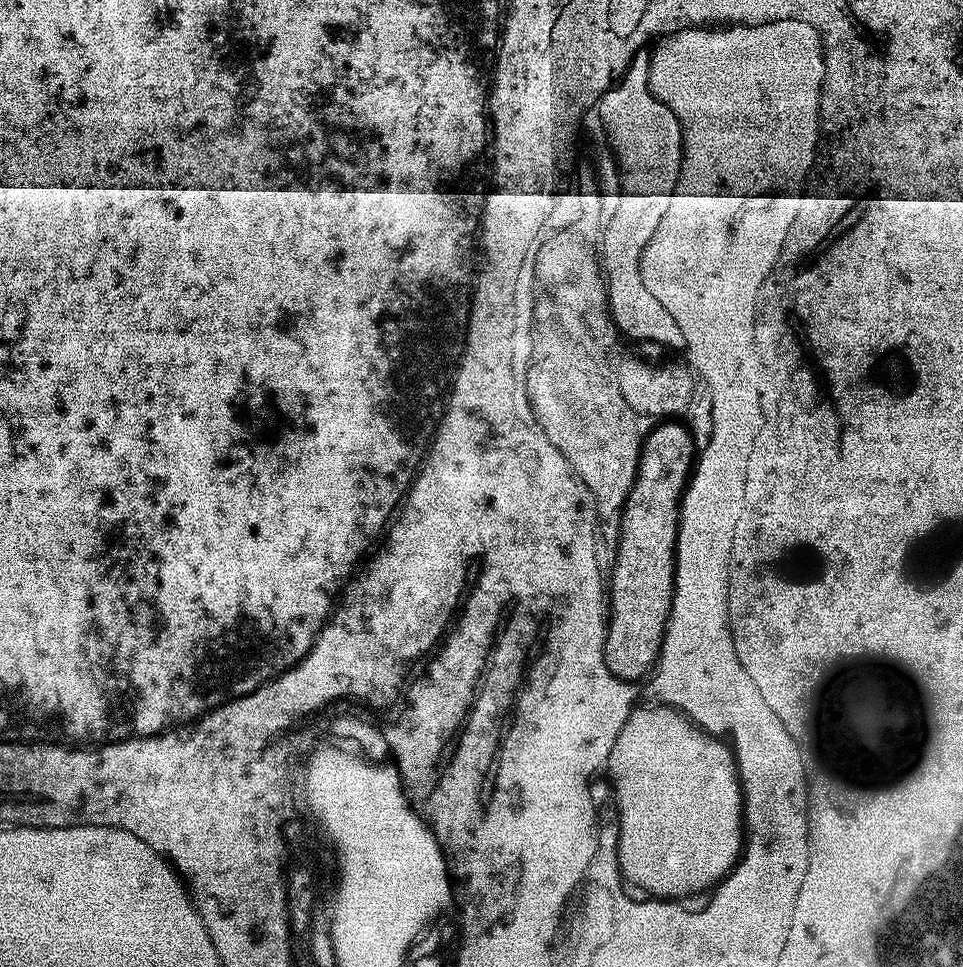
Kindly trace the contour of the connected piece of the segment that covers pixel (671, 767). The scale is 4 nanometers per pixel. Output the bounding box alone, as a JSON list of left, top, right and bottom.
[606,706,746,910]

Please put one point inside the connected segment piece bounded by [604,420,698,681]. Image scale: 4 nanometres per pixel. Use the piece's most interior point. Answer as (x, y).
(641, 579)

